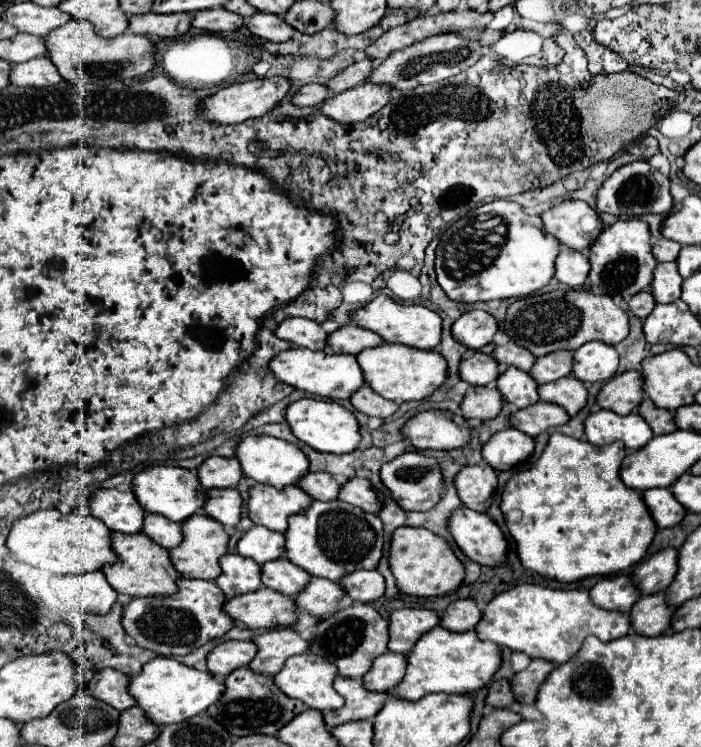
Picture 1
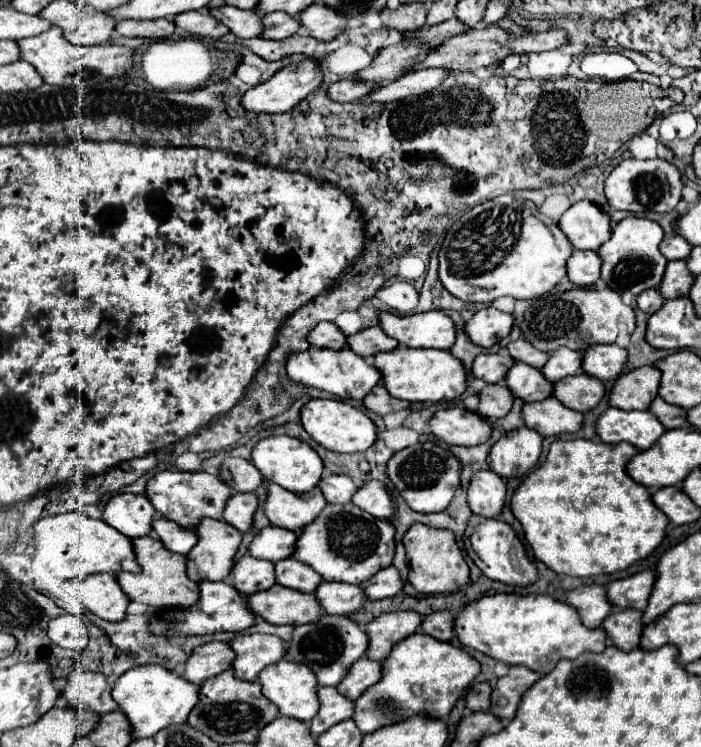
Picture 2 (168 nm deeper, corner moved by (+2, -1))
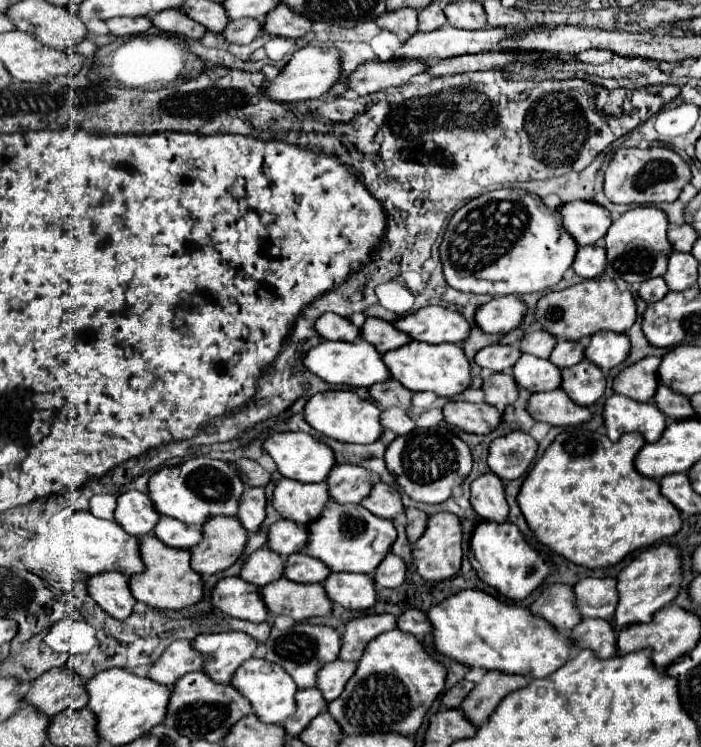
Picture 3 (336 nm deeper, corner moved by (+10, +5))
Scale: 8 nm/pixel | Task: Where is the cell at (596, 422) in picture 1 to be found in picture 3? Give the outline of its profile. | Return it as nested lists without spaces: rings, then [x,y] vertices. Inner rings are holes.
[[[612,395],[604,405],[604,425],[610,441],[638,431],[646,441],[658,441],[666,429],[666,415],[654,403],[640,403],[626,395]]]

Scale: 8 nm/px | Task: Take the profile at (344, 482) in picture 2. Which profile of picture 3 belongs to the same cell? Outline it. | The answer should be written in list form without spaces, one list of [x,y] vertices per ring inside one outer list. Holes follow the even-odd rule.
[[[336,465],[328,475],[330,495],[338,503],[360,503],[370,495],[370,489],[374,487],[372,475],[368,469],[362,469],[360,465]]]

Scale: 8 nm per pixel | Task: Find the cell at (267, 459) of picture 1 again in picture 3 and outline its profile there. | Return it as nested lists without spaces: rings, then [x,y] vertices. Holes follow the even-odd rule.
[[[302,431],[274,433],[266,439],[264,449],[276,461],[278,471],[284,477],[290,477],[290,479],[296,479],[296,481],[302,481],[302,483],[320,483],[320,481],[324,481],[328,477],[330,469],[336,465],[334,451],[326,443],[322,443],[322,441],[318,441],[312,435],[302,433]]]

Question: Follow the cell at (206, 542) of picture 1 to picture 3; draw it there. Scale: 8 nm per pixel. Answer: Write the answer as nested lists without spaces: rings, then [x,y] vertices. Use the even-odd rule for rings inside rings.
[[[214,517],[204,525],[204,539],[192,551],[192,567],[200,575],[228,569],[242,555],[248,531],[238,517]]]

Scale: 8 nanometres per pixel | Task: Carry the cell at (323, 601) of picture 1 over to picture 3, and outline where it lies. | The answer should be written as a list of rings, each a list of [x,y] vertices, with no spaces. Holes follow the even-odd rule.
[[[332,573],[322,587],[334,603],[346,609],[366,611],[376,605],[376,583],[370,575]]]

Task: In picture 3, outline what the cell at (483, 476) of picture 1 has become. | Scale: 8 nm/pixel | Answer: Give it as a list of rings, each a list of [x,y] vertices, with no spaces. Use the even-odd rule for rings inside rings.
[[[494,473],[480,475],[476,481],[472,481],[470,503],[484,521],[504,523],[508,519],[508,503],[506,503],[506,495],[504,495],[504,483]]]

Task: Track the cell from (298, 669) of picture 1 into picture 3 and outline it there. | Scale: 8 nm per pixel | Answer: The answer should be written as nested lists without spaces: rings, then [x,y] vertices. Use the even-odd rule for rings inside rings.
[[[250,659],[250,661],[244,661],[244,665],[240,665],[236,671],[234,671],[234,677],[230,681],[230,685],[234,689],[238,689],[238,693],[242,693],[250,705],[252,705],[252,711],[254,715],[262,721],[262,723],[274,723],[274,725],[280,725],[284,719],[288,719],[294,709],[296,709],[296,701],[294,701],[294,695],[298,691],[298,687],[294,685],[292,677],[280,669],[276,663],[270,663],[266,659]]]

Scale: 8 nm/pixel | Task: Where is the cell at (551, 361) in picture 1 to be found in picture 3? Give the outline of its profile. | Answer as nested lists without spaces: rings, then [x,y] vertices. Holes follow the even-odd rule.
[[[558,341],[558,345],[550,355],[550,361],[560,369],[576,365],[582,359],[584,359],[584,345],[580,341]]]

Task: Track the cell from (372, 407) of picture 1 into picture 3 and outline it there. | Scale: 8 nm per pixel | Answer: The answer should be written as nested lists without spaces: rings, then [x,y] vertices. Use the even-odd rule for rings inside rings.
[[[388,379],[384,383],[372,385],[370,387],[370,397],[382,409],[388,409],[388,407],[404,407],[404,409],[408,409],[410,403],[412,403],[414,391],[398,385],[398,381],[394,381],[394,379]]]

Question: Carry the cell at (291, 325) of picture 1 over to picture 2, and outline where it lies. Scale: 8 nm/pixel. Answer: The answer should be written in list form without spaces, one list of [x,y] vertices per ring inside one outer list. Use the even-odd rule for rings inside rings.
[[[322,321],[310,331],[308,343],[312,347],[322,347],[322,349],[342,349],[346,345],[346,337],[334,323]]]

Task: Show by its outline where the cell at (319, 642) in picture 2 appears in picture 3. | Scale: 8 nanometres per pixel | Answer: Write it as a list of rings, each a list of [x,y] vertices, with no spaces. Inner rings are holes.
[[[294,625],[288,631],[278,631],[272,629],[270,637],[266,639],[266,661],[272,661],[276,665],[280,665],[282,669],[286,669],[286,673],[290,673],[290,677],[294,679],[294,683],[298,685],[298,689],[308,689],[316,685],[316,673],[318,669],[322,669],[322,665],[338,659],[340,653],[340,635],[326,625]]]

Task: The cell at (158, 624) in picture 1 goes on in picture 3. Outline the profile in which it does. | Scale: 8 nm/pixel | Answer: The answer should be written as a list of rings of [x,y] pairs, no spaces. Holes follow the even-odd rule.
[[[224,577],[214,587],[214,609],[252,623],[266,621],[268,607],[260,595],[260,587],[240,577]]]

